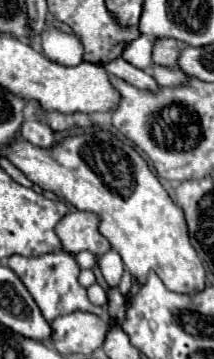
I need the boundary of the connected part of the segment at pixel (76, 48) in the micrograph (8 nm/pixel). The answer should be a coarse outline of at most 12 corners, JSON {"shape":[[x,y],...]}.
{"shape":[[47,29],[41,33],[43,53],[73,67],[83,61],[77,35]]}

